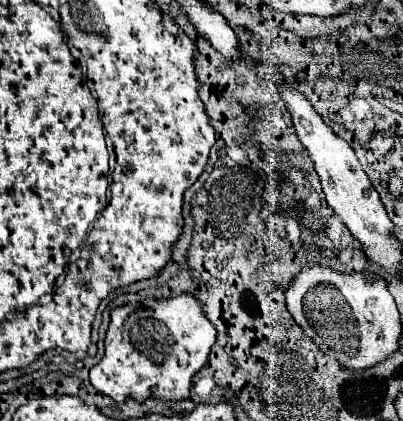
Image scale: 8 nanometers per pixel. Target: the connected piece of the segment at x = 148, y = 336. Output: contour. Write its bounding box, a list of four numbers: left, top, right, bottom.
[90,294,214,402]

